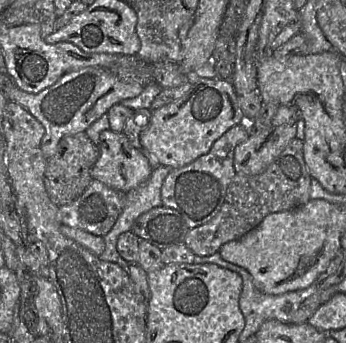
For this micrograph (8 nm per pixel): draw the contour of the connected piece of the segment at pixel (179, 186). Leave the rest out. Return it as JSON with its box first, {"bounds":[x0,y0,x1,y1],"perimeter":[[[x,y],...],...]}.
{"bounds":[161,116,253,229],"perimeter":[[[243,116],[241,123],[219,137],[208,153],[181,168],[171,169],[164,179],[161,187],[162,205],[178,211],[189,229],[208,222],[219,212],[228,185],[236,174],[233,162],[235,148],[249,137],[252,128],[253,120]]]}

